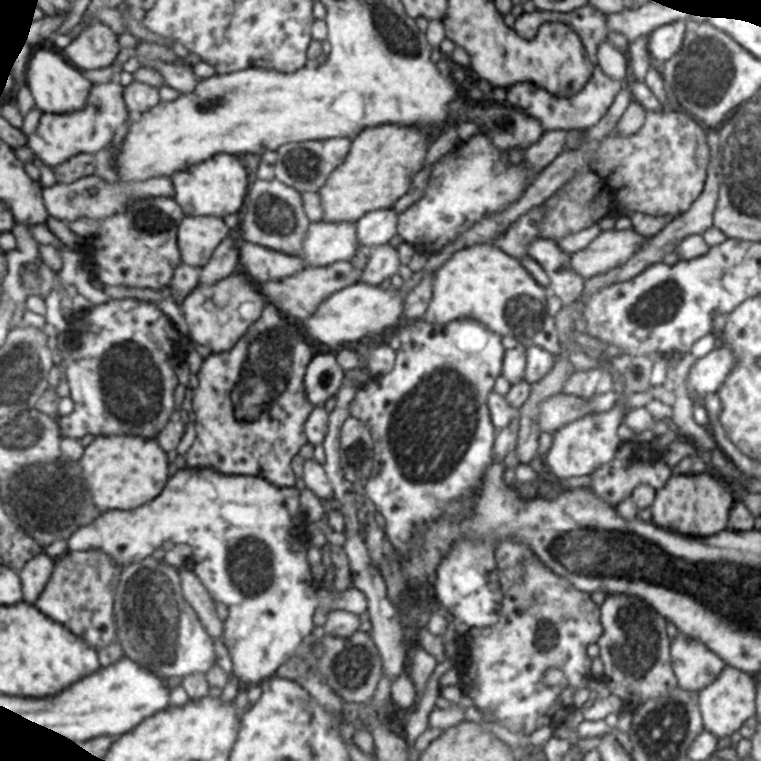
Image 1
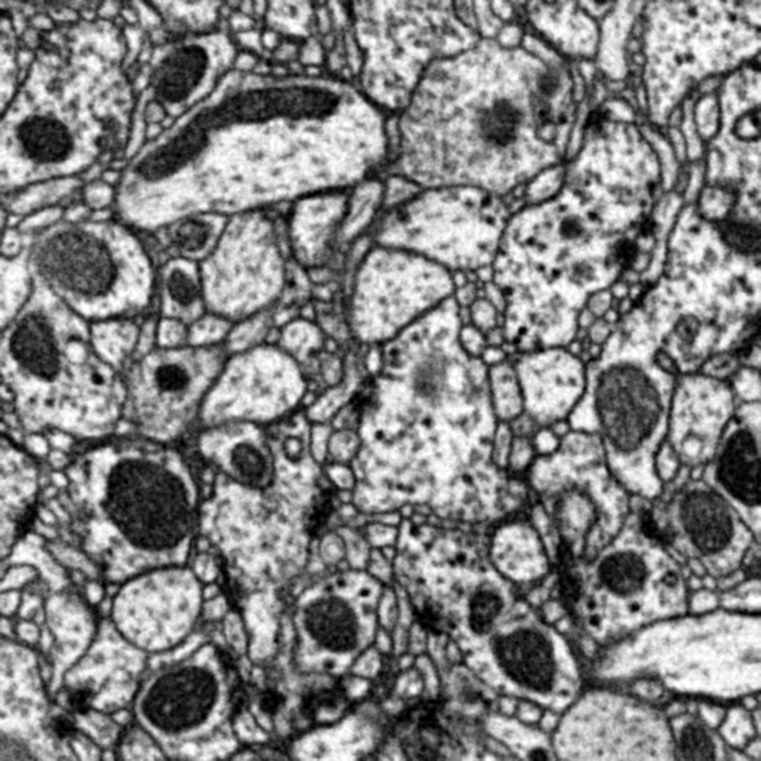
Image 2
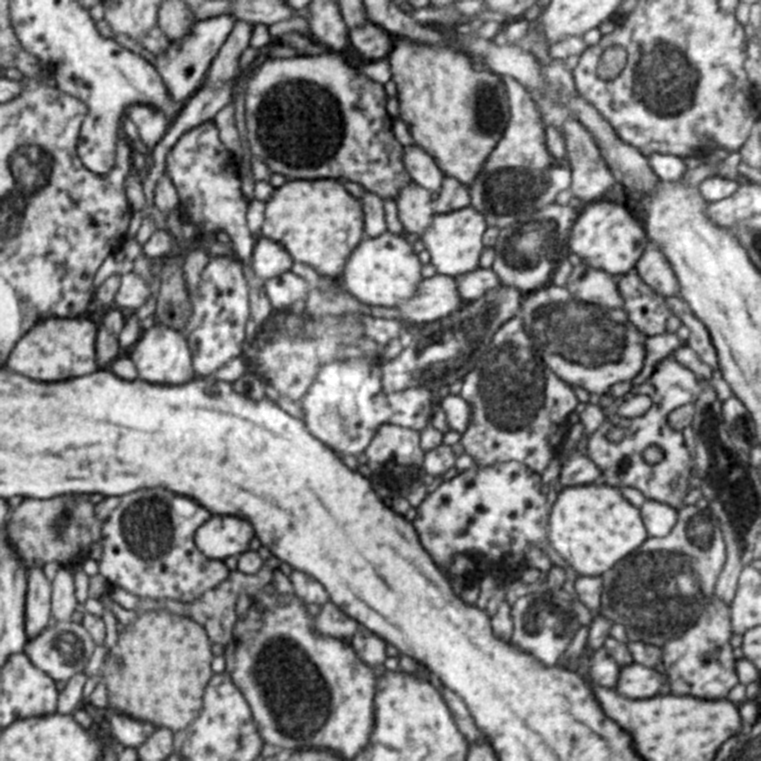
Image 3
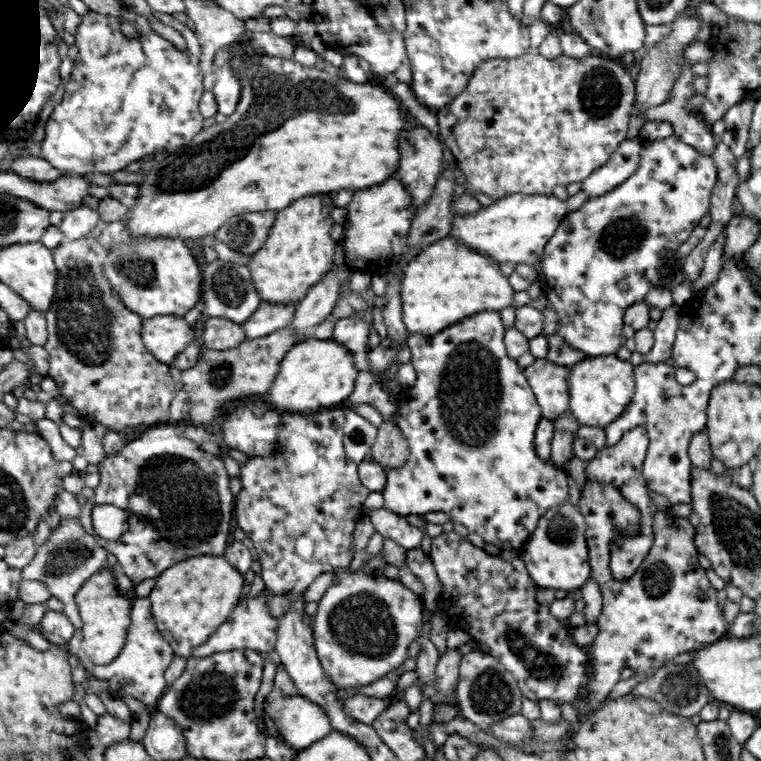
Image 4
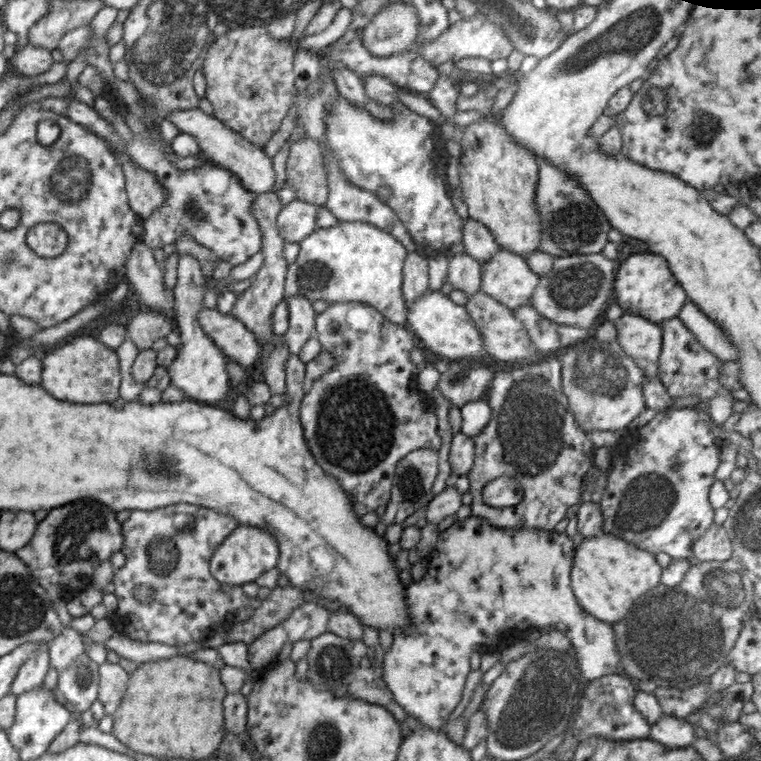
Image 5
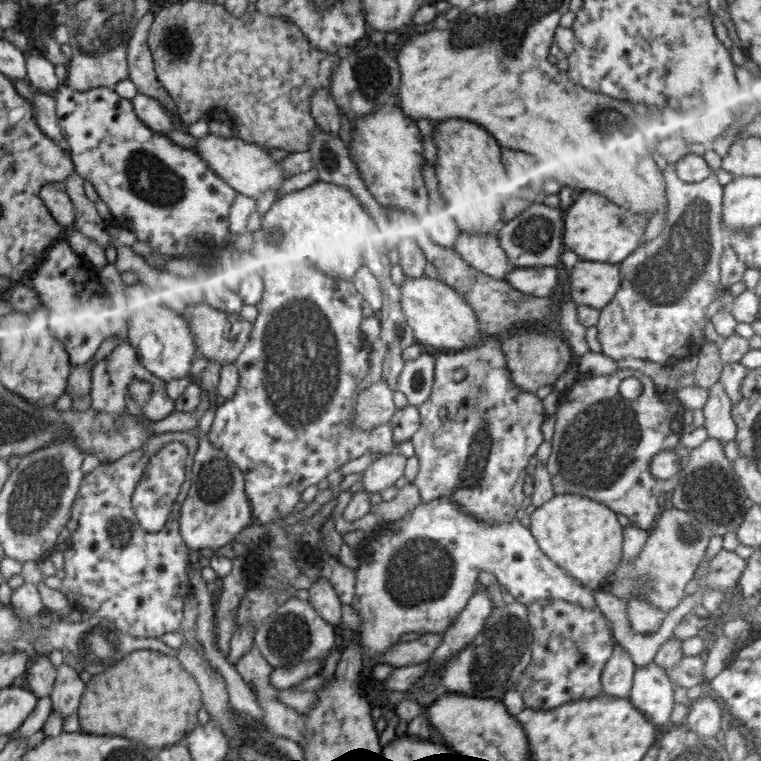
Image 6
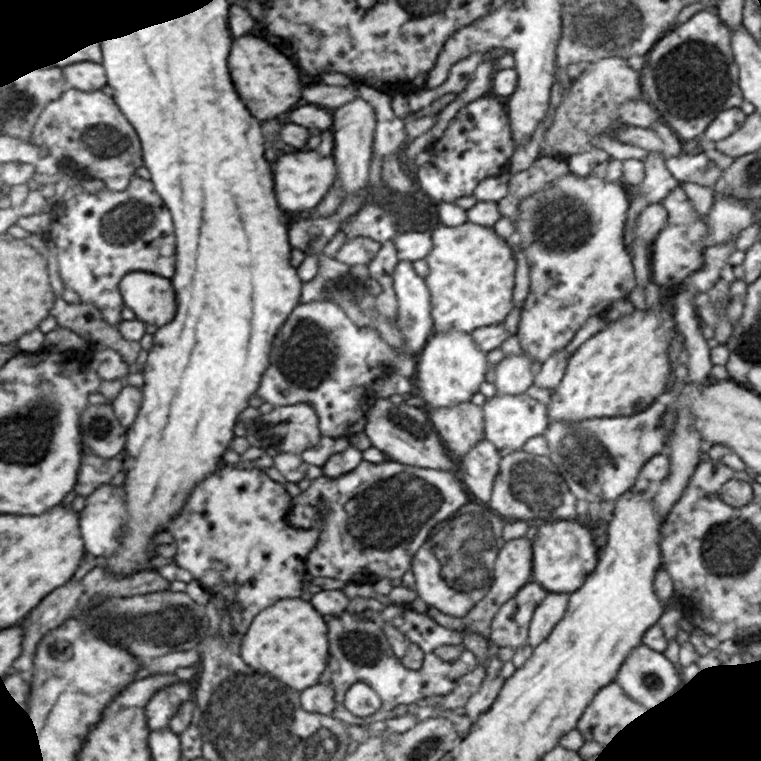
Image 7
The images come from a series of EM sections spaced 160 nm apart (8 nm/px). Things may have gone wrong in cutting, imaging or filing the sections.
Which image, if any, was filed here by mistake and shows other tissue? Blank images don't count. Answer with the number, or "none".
none

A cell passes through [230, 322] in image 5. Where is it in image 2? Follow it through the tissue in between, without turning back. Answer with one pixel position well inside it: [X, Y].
[508, 397]

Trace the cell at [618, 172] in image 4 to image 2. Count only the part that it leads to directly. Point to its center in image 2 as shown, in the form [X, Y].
[548, 185]

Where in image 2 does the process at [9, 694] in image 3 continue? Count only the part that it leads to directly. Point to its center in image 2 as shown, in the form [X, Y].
[737, 729]

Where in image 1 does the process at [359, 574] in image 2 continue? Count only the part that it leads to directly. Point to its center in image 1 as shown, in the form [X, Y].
[245, 532]

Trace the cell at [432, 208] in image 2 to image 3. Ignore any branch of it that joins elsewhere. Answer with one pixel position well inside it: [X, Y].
[52, 26]

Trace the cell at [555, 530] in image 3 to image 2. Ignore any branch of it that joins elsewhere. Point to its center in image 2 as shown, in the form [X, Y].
[157, 612]

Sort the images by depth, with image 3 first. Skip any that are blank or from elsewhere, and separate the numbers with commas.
3, 7, 5, 1, 6, 4, 2

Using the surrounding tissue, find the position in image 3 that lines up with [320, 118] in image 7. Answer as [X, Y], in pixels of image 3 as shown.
[117, 314]

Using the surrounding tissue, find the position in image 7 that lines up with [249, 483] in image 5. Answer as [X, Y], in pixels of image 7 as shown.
[224, 275]

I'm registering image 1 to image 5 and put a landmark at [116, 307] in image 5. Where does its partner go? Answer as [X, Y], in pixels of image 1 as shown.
[694, 425]

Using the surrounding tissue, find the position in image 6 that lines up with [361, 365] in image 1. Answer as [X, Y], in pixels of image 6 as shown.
[390, 344]

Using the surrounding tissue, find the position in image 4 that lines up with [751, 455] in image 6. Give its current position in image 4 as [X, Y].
[24, 513]

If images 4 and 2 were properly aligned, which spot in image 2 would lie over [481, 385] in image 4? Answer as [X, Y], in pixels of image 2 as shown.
[442, 377]

